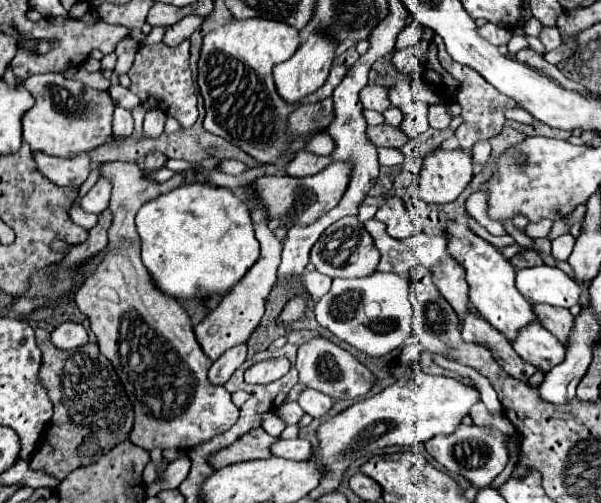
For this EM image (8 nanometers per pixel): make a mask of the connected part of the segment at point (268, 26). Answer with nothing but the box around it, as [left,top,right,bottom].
[197,18,299,166]

